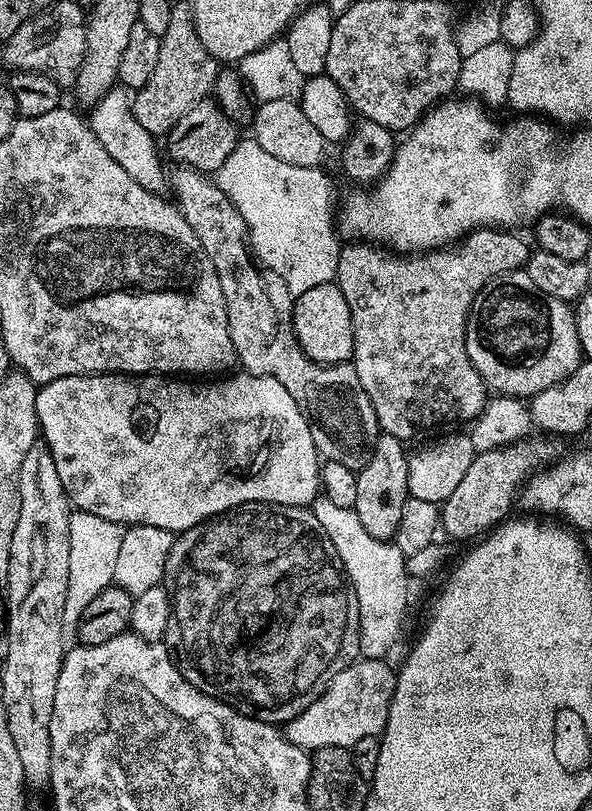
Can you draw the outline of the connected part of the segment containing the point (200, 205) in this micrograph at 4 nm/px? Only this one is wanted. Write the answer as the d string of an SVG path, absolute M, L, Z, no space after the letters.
M176 166L173 169L173 172L172 169L170 172L170 192L172 188L173 194L176 195L174 197L176 207L180 209L186 222L190 222L190 230L194 230L206 258L210 258L218 274L222 298L226 298L230 342L234 342L239 367L250 375L277 379L278 382L282 382L282 386L286 386L286 390L290 390L291 397L309 423L310 438L314 438L316 451L324 460L342 462L342 466L350 466L354 470L364 468L377 437L381 435L381 430L374 414L374 406L366 390L362 390L358 382L356 367L350 362L319 364L304 353L296 340L292 325L293 294L286 286L286 282L278 278L278 274L268 271L258 263L248 241L248 227L242 214L238 214L234 204L226 198L226 194L222 194L215 179L209 178L197 168Z

